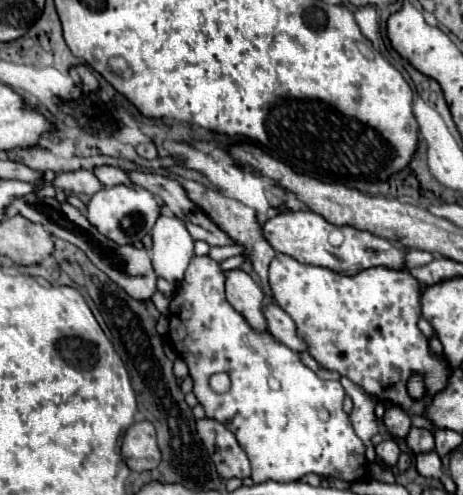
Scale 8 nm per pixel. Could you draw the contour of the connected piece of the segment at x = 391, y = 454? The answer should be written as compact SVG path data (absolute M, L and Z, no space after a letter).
M388 438L388 440L384 440L382 444L376 446L376 454L378 454L378 458L380 458L384 464L388 464L388 466L396 466L400 452L402 452L400 446L398 446L392 438Z

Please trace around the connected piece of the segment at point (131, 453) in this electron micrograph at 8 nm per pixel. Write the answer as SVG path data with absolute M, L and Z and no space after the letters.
M146 420L132 424L124 434L120 452L130 470L154 470L162 458L156 444L154 426Z

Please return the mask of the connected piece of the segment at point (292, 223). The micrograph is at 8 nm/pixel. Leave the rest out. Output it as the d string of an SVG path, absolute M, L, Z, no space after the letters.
M312 210L298 212L282 212L268 222L264 222L264 236L270 240L276 252L288 254L294 260L310 266L322 266L334 270L342 276L354 276L368 268L388 268L388 270L404 270L406 268L406 248L396 248L390 240L374 236L370 232L356 230L352 226L334 226L326 222L320 214Z

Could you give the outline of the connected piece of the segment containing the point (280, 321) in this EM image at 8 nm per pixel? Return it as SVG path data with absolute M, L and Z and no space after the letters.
M274 302L266 304L266 320L268 332L282 344L286 344L294 352L306 352L306 340L298 336L294 320Z

